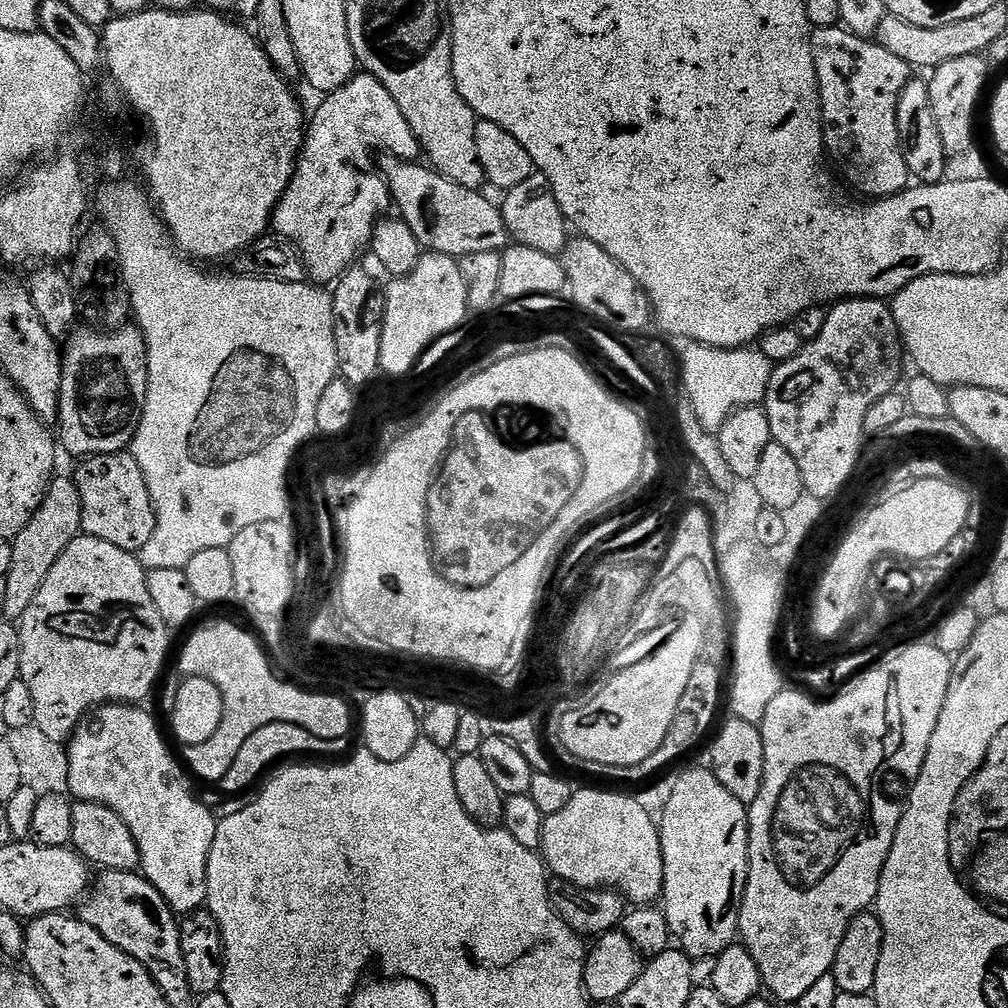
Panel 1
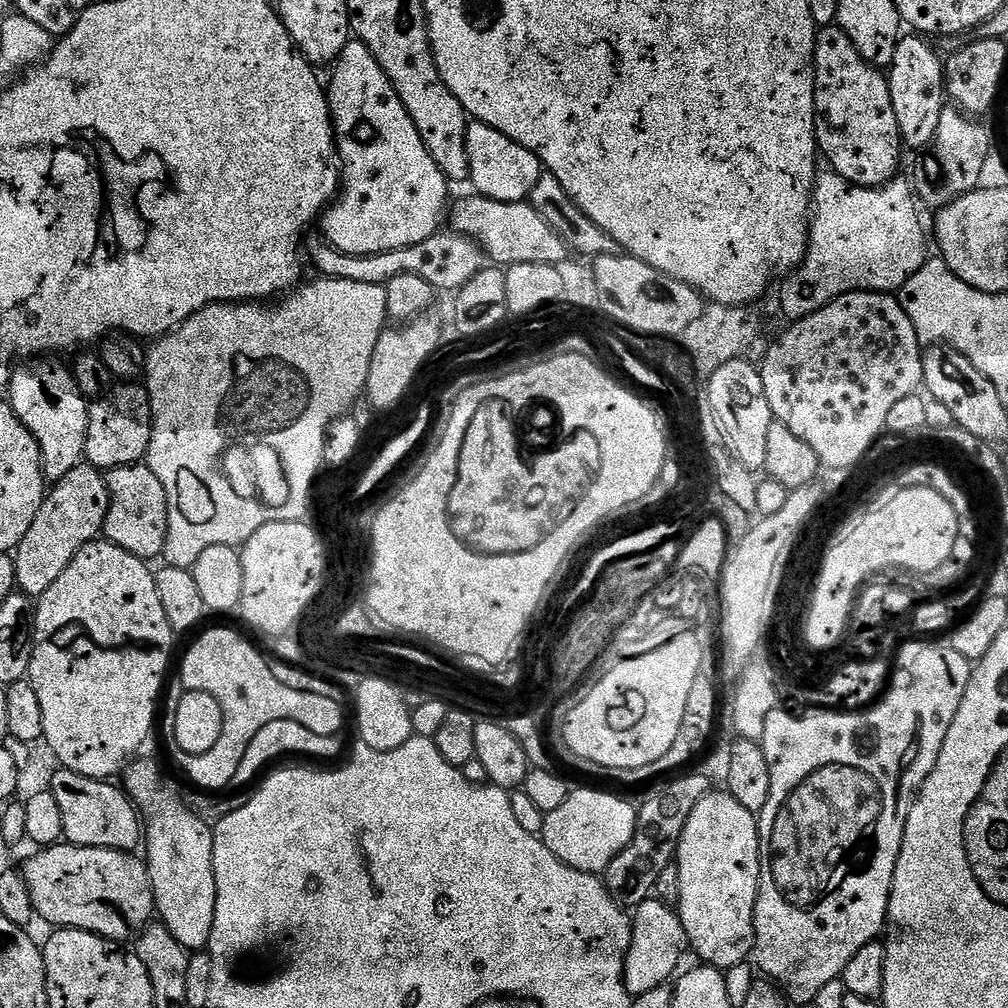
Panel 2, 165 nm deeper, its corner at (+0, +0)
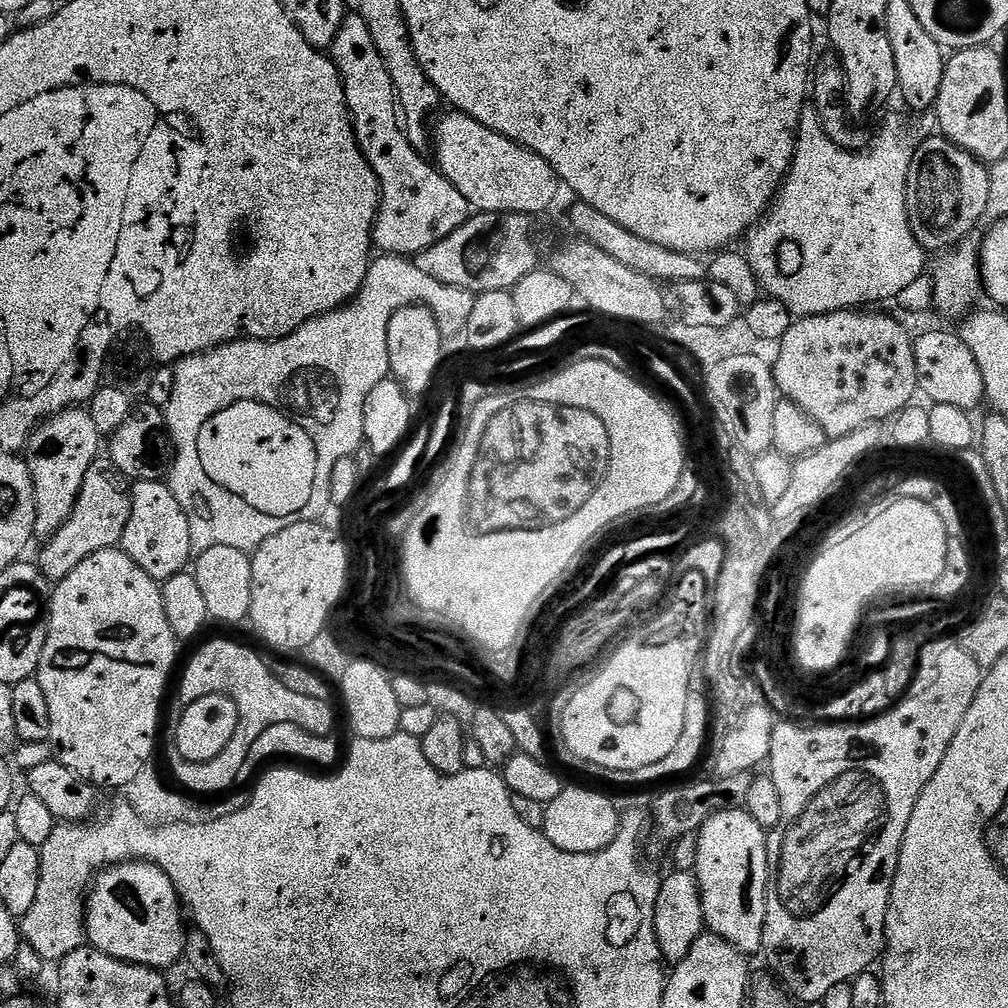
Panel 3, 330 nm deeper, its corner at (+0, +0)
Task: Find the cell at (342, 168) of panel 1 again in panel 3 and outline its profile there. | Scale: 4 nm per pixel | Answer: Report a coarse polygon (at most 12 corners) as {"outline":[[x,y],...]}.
{"outline":[[370,26],[330,49],[360,153],[380,180],[375,247],[415,257],[470,205],[402,127]]}

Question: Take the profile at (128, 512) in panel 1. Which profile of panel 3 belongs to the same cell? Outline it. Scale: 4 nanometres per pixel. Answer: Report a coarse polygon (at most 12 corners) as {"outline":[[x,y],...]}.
{"outline":[[137,480],[119,547],[163,582],[194,560],[164,480]]}

